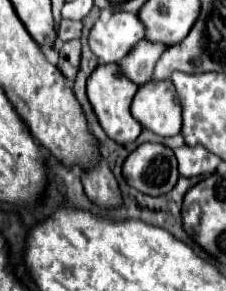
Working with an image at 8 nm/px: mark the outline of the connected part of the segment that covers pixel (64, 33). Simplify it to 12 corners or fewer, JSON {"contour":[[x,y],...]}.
{"contour":[[61,20],[59,40],[81,38],[81,22]]}

